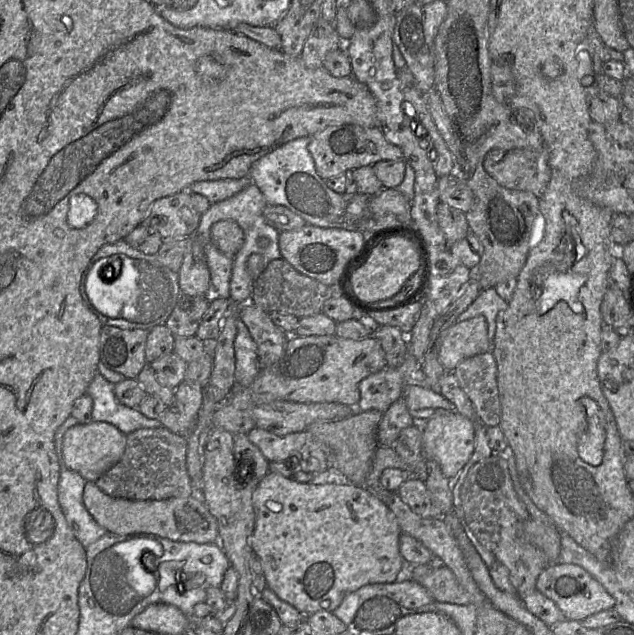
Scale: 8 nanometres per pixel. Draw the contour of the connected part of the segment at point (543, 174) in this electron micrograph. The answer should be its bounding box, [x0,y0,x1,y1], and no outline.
[485,143,550,198]

